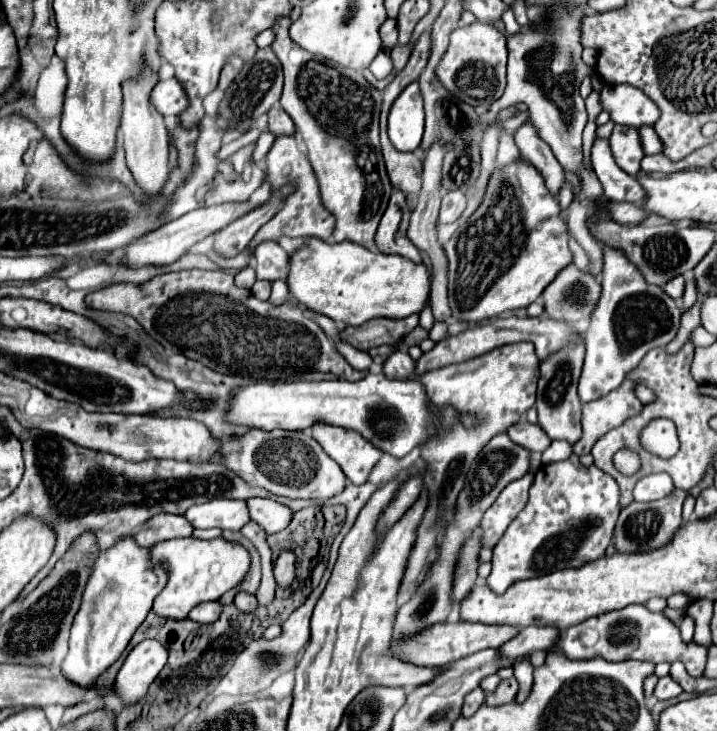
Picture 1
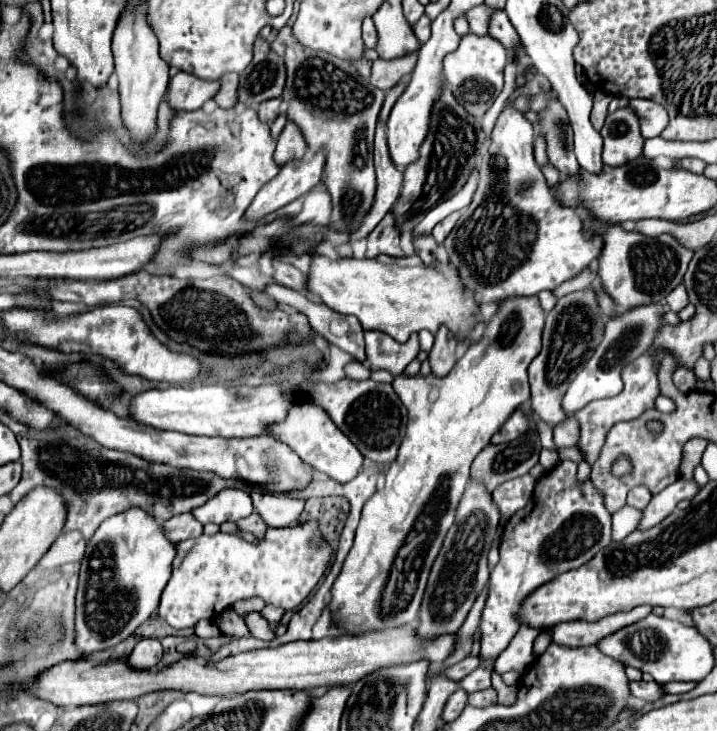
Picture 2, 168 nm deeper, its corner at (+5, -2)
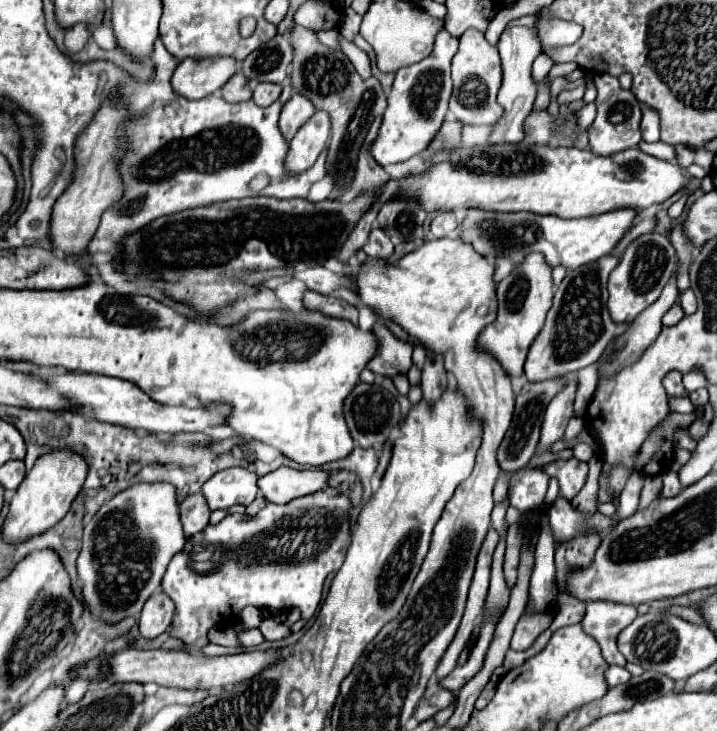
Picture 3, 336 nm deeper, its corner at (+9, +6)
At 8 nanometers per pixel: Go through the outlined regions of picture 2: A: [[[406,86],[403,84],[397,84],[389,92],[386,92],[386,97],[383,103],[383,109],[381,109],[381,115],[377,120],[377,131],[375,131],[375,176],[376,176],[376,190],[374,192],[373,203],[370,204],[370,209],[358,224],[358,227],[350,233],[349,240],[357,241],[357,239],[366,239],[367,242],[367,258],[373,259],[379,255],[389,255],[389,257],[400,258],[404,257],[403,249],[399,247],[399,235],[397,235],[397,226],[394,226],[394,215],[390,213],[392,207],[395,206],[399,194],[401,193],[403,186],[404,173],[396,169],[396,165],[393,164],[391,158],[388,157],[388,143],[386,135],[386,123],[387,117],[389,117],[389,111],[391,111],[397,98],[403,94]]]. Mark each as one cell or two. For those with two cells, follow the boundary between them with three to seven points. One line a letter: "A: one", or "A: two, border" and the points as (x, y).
A: two, border (389, 211), (377, 225), (366, 238)

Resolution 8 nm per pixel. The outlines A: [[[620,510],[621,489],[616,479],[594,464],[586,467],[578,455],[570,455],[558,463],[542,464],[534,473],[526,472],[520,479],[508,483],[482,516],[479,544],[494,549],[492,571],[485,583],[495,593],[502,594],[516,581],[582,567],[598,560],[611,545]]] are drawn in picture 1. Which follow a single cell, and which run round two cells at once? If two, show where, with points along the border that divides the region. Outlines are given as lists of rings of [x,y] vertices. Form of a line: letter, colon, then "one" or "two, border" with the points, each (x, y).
A: two, border (533, 473), (525, 504), (509, 523), (494, 547)

